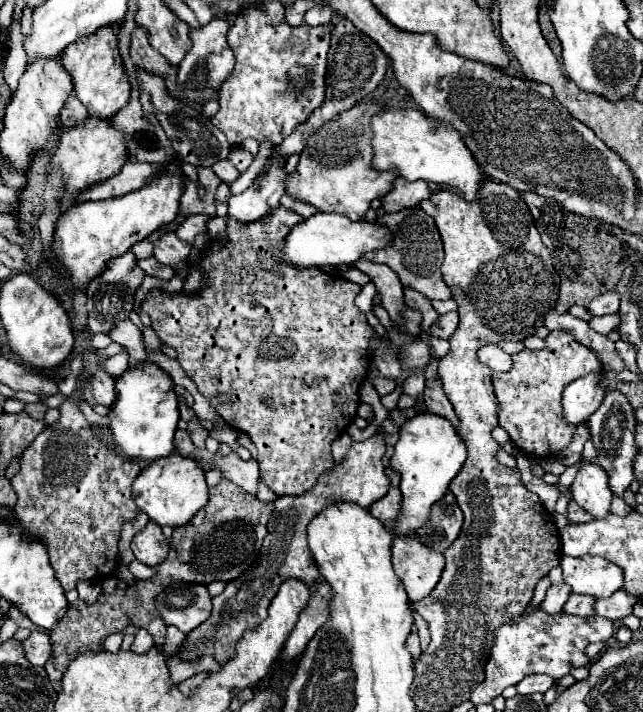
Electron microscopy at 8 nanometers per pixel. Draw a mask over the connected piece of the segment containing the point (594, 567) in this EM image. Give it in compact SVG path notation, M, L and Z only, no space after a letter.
M562 557L560 561L564 581L576 595L590 595L594 599L610 597L624 585L622 569L602 557Z

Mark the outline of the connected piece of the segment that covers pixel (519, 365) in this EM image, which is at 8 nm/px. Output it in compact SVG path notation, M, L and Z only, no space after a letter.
M552 331L546 337L546 347L540 351L530 351L524 349L514 355L514 365L506 373L494 373L492 375L492 385L494 393L498 399L498 423L504 427L512 439L512 443L532 459L552 459L552 457L562 457L568 449L568 445L574 439L576 427L570 427L562 419L562 391L564 391L564 381L574 381L578 377L584 377L592 371L600 371L602 363L590 351L588 347L580 345L568 331Z

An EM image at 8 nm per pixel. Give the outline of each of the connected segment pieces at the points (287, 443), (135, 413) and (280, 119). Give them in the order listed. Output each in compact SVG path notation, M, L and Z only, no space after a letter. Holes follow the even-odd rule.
M278 207L278 209L270 211L266 217L258 219L258 221L252 221L252 223L238 223L238 221L234 221L234 219L228 217L228 237L224 241L212 241L210 249L204 249L200 253L200 257L198 257L200 263L202 263L202 269L204 269L204 281L202 281L202 287L198 289L198 293L194 293L194 295L186 295L186 293L168 295L164 291L152 289L148 293L148 297L146 297L146 301L142 303L142 311L148 313L150 319L152 319L152 329L158 333L158 337L160 337L160 341L164 345L174 347L178 351L176 361L186 371L186 375L198 385L198 391L204 397L216 397L218 393L228 393L232 397L232 405L228 405L228 407L216 405L216 413L224 419L224 423L228 427L232 427L236 431L244 431L252 439L252 443L258 449L258 463L260 463L262 483L266 483L280 497L282 495L302 495L302 493L310 491L316 485L318 477L324 475L326 471L330 471L334 467L330 445L354 421L356 409L360 405L358 391L360 391L360 385L362 385L364 377L368 375L368 365L370 365L368 341L370 341L370 337L374 333L372 327L368 325L366 317L362 315L362 311L354 305L354 297L360 293L360 285L350 283L344 277L324 273L318 267L296 269L296 267L290 267L282 259L280 243L284 241L284 237L288 235L288 231L296 223L300 223L300 221L302 221L302 217L298 213L288 211L284 207ZM262 397L272 397L274 399L274 407L266 407L262 403Z
M142 363L134 369L126 369L116 379L116 401L112 403L108 413L108 429L112 433L114 443L128 459L154 461L160 457L168 457L176 451L174 433L180 413L178 399L172 387L174 383L170 375L154 363Z
M269 1L260 7L250 7L238 13L228 31L228 45L236 55L236 69L218 91L220 109L212 117L212 123L226 135L230 145L242 145L244 139L254 137L258 143L264 139L272 145L280 145L296 125L304 123L308 115L322 105L326 89L326 53L330 47L332 25L310 27L302 23L300 27L290 27L285 20L285 8L279 1Z

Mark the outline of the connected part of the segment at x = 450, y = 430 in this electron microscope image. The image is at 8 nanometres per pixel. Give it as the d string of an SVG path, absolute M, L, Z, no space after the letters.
M418 413L400 427L400 439L394 445L394 455L390 459L392 469L402 475L402 509L398 521L394 523L394 533L398 537L414 537L416 529L430 519L432 505L446 495L448 485L460 473L466 461L466 447L458 437L456 429L446 423L446 419L434 413Z

